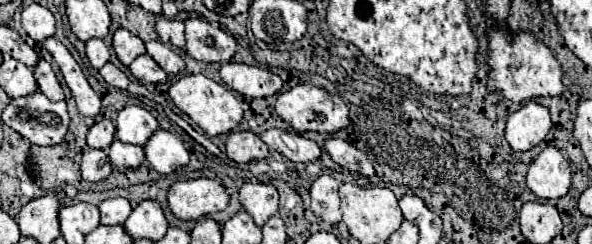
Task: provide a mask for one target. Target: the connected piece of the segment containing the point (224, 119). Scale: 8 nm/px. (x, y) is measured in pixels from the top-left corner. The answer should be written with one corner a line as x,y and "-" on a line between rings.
205,74
181,76
177,82
171,84
169,98
181,112
185,112
209,136
227,134
227,132
235,130
243,118
243,108
241,108
239,100
233,96
233,92
227,86
209,80

